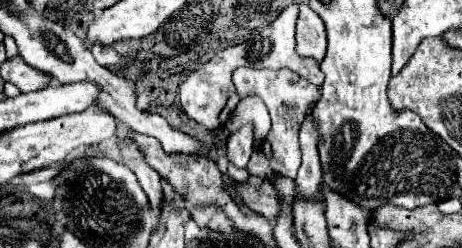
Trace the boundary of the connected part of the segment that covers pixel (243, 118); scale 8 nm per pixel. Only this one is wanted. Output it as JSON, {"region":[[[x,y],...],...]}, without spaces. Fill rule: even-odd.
{"region":[[[241,99],[237,109],[231,113],[231,131],[229,135],[237,133],[239,127],[243,125],[251,125],[253,127],[253,139],[255,139],[255,147],[263,145],[263,139],[267,137],[269,129],[271,129],[271,119],[269,119],[269,111],[265,107],[263,101],[259,99]]]}

